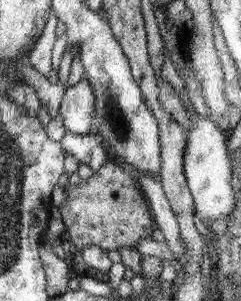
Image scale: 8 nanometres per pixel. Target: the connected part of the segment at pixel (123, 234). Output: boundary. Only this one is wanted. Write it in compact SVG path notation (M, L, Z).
M106 162L100 170L95 171L87 181L81 181L80 184L64 186L63 204L58 207L62 215L61 222L66 227L67 239L73 243L74 251L81 251L83 247L89 245L99 245L107 252L118 250L119 247L135 247L136 242L143 237L153 237L152 215L150 209L136 189L136 181L120 169L116 162Z

